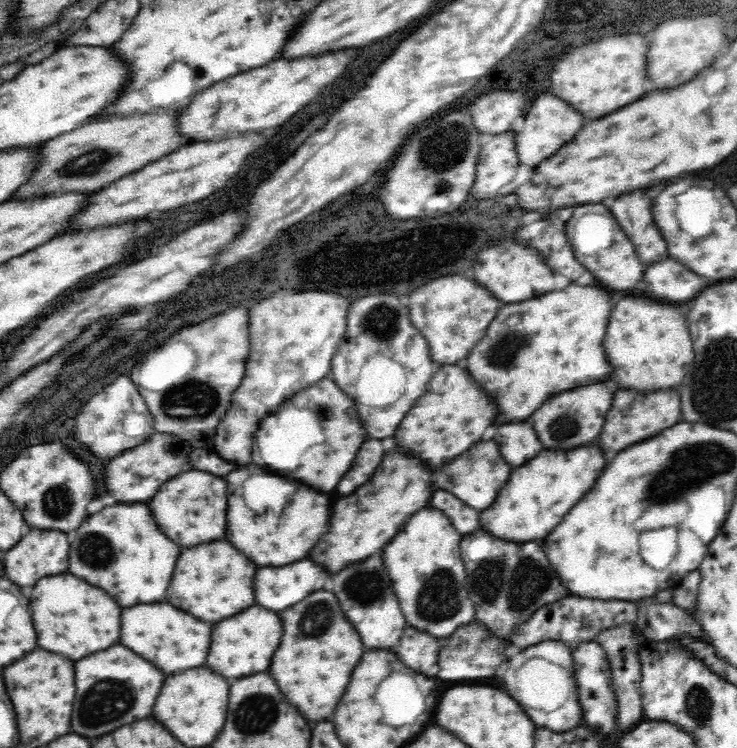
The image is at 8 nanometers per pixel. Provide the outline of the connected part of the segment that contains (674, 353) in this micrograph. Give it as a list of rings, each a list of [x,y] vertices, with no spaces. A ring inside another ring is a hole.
[[[626,298],[614,306],[610,320],[607,322],[604,352],[606,352],[608,364],[612,366],[612,374],[605,383],[610,386],[608,382],[612,382],[613,391],[626,388],[626,390],[650,394],[650,392],[670,390],[672,386],[677,386],[682,382],[687,373],[687,367],[694,358],[694,348],[687,331],[685,312],[680,314],[676,306],[662,306],[662,304],[656,304],[650,300],[640,300],[640,298]]]

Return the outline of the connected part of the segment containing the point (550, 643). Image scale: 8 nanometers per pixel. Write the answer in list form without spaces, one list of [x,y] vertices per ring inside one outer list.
[[[544,640],[525,649],[510,653],[504,676],[504,688],[518,706],[532,718],[536,726],[564,732],[582,724],[582,709],[578,697],[573,651],[558,640]]]

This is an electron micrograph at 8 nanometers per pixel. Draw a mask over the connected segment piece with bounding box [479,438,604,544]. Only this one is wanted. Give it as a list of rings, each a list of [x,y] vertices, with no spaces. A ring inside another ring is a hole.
[[[599,438],[594,440],[592,446],[558,452],[540,451],[526,466],[514,470],[494,504],[486,512],[480,512],[480,528],[500,540],[514,544],[535,541],[541,543],[600,476],[604,460],[598,449]],[[594,444],[596,446],[592,448]]]

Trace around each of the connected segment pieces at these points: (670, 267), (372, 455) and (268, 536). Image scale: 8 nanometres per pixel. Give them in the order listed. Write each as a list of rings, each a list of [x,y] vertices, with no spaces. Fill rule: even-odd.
[[[662,260],[647,266],[644,292],[658,302],[688,302],[708,286],[708,280],[686,270],[676,260]]]
[[[368,440],[362,444],[362,448],[358,450],[358,456],[354,458],[352,468],[346,472],[346,476],[340,480],[336,492],[340,494],[350,494],[354,492],[360,484],[364,484],[366,480],[370,480],[378,468],[378,464],[384,458],[384,450],[382,450],[382,442],[380,440]]]
[[[238,467],[223,478],[226,481],[226,490],[228,490],[226,540],[238,552],[250,558],[250,562],[258,566],[282,566],[282,564],[290,564],[294,560],[304,558],[328,528],[330,508],[326,508],[326,504],[330,504],[330,500],[306,488],[298,488],[290,496],[290,500],[284,503],[280,514],[256,516],[256,512],[248,508],[242,492],[242,486],[248,478],[250,478],[250,472],[246,468],[238,470]]]

